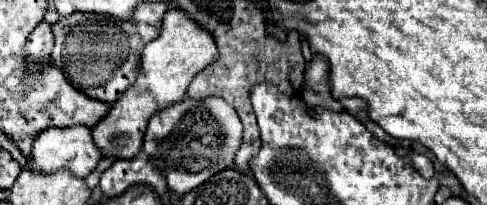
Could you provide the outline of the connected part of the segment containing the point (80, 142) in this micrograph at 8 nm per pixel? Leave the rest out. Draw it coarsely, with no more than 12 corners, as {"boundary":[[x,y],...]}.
{"boundary":[[89,126],[49,128],[27,168],[85,178],[103,154]]}

